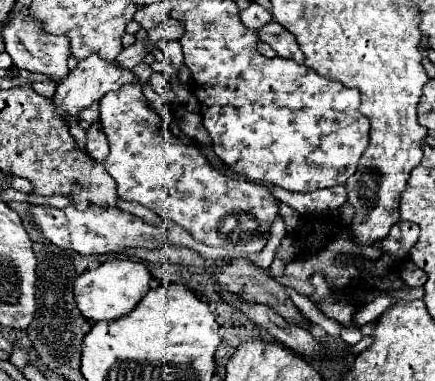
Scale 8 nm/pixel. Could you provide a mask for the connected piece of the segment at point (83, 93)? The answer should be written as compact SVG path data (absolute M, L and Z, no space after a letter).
M90 54L88 58L80 60L78 66L62 80L58 82L56 94L52 96L52 102L56 106L56 112L62 116L62 120L66 120L66 114L70 114L72 118L78 118L78 112L86 106L90 106L92 102L98 102L106 92L110 90L118 90L122 84L140 82L136 78L136 74L128 68L120 68L114 60L106 62L100 54Z

